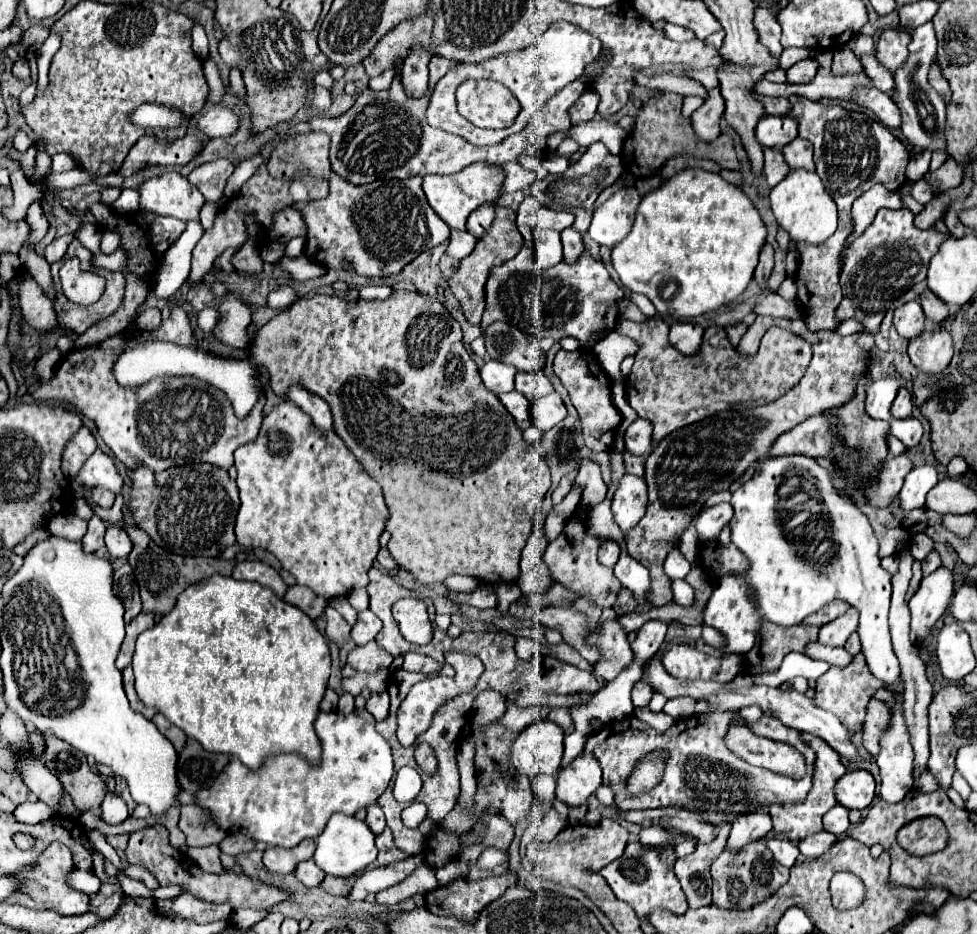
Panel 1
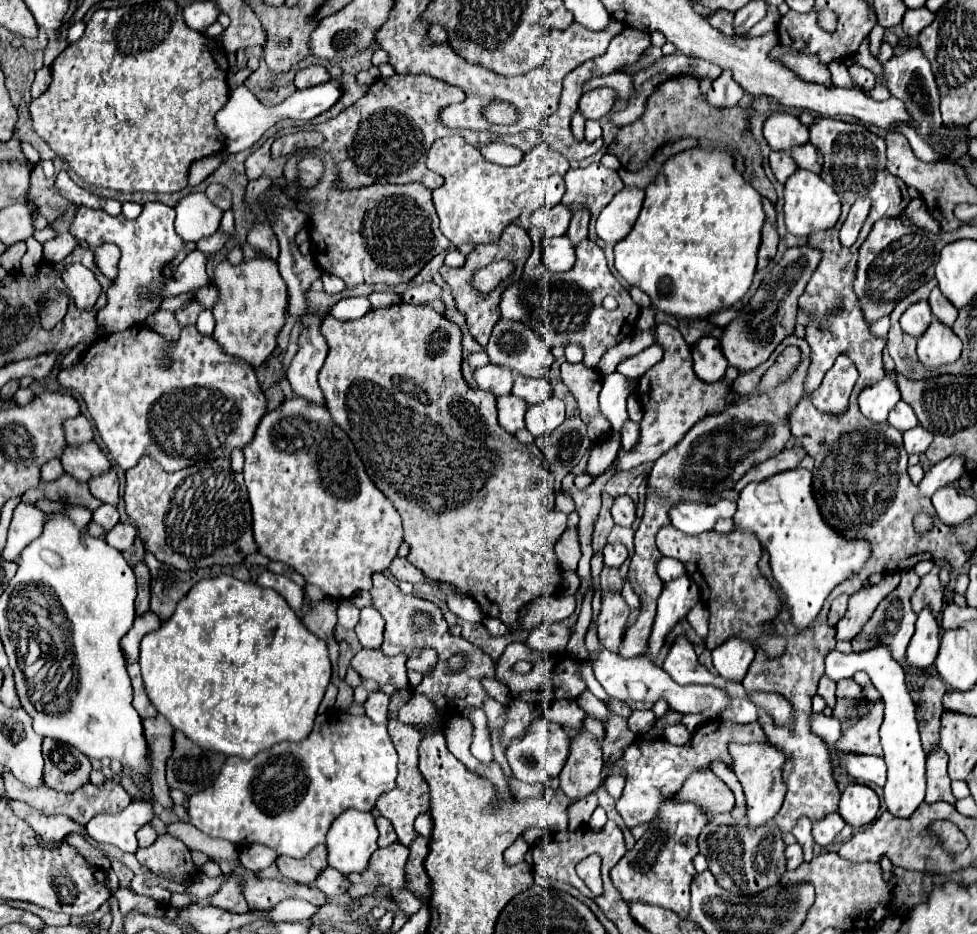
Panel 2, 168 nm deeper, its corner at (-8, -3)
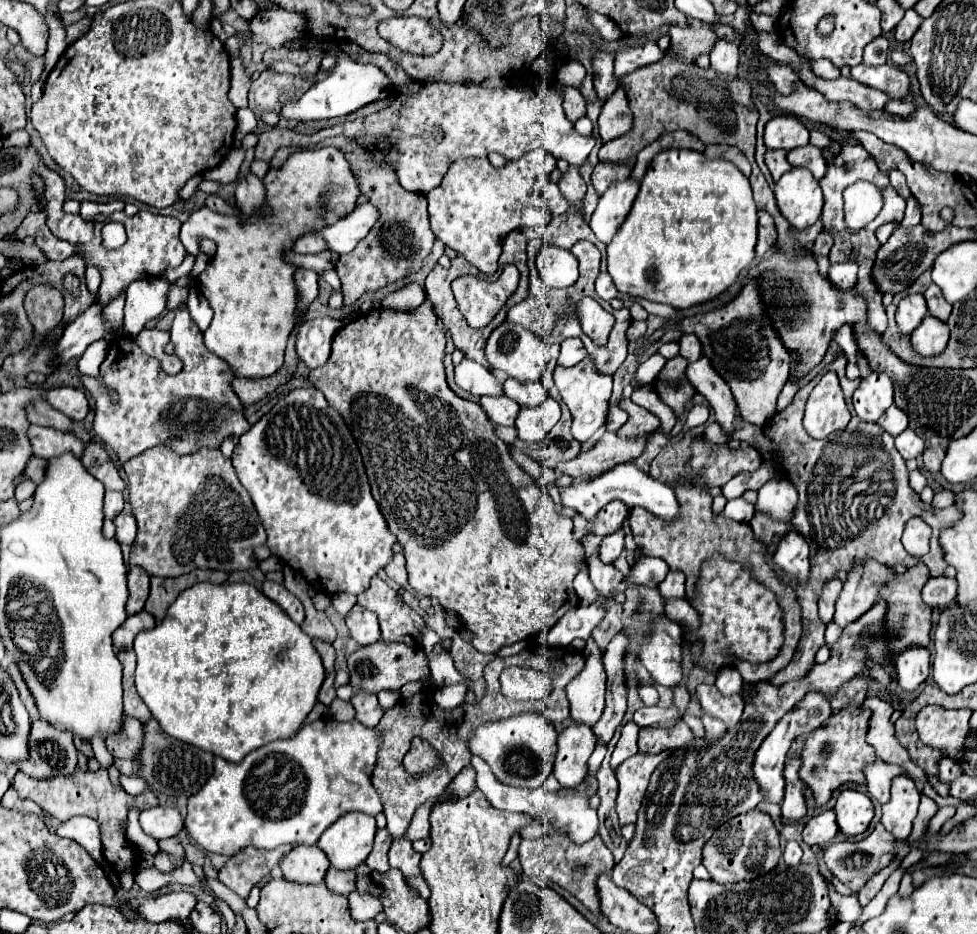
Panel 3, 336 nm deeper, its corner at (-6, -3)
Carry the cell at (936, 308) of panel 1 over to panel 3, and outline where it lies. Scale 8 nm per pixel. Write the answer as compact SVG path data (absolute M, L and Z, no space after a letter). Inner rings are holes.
M930 284L928 290L924 292L924 298L926 298L926 302L928 302L928 312L934 314L936 318L940 318L942 322L946 322L946 318L950 316L952 306L944 300L940 288L938 288L936 284Z

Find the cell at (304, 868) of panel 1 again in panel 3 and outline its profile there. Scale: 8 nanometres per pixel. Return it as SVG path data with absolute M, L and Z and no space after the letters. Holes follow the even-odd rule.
M330 868L326 874L326 886L342 896L348 896L352 890L356 890L356 870L338 870Z

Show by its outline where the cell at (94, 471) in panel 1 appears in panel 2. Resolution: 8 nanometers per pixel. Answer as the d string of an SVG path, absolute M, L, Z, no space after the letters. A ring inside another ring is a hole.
M86 442L80 448L68 446L60 460L64 470L74 474L78 482L88 482L92 476L102 476L110 470L110 460L104 456L96 442Z

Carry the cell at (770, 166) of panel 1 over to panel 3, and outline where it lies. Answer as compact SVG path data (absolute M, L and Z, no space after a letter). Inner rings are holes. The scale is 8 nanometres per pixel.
M768 150L764 160L766 160L766 166L768 166L774 182L778 182L780 176L792 168L786 160L786 150Z

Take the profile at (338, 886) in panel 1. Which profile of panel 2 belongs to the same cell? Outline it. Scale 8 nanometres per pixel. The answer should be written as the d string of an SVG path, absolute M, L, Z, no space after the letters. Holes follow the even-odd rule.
M394 842L394 844L386 846L386 848L378 848L371 856L369 866L364 874L348 876L350 888L346 890L346 894L348 896L366 896L376 886L386 885L390 888L390 899L395 902L408 918L411 917L424 906L424 902L414 892L410 892L408 886L406 886L406 864L408 864L408 858L410 858L410 848L400 844L400 842Z

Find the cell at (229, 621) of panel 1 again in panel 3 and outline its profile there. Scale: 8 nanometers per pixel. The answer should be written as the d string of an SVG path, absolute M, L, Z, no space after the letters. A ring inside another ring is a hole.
M200 582L200 584L194 584L192 588L186 588L174 600L174 604L166 612L166 618L156 628L144 630L136 636L134 652L138 656L136 692L146 702L152 716L160 722L160 728L166 734L170 734L172 738L178 738L182 742L190 742L190 744L206 750L206 752L212 752L216 756L226 758L228 762L240 762L246 754L250 754L252 750L260 748L268 742L294 736L302 728L302 722L308 716L308 712L312 710L312 706L316 704L318 690L324 682L324 666L322 666L320 654L312 646L312 638L308 634L304 634L298 624L290 622L290 618L286 618L286 612L276 602L270 602L260 590L256 590L250 584L220 584L220 586L216 586L216 584Z

